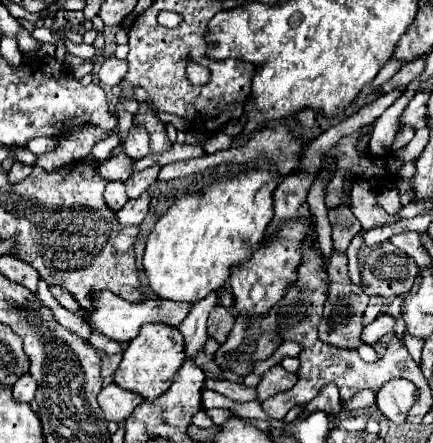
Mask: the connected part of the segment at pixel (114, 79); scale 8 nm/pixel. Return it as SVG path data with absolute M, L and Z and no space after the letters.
M111 56L111 58L103 60L103 64L101 64L99 72L97 72L97 78L99 78L101 84L113 86L113 84L119 84L123 80L125 72L127 72L127 62Z

